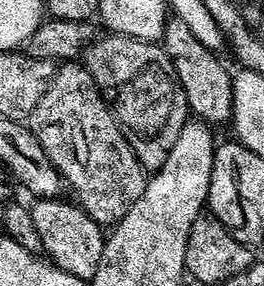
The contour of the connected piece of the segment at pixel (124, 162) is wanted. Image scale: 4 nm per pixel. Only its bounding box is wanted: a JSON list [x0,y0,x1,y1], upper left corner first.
[27,61,147,227]

